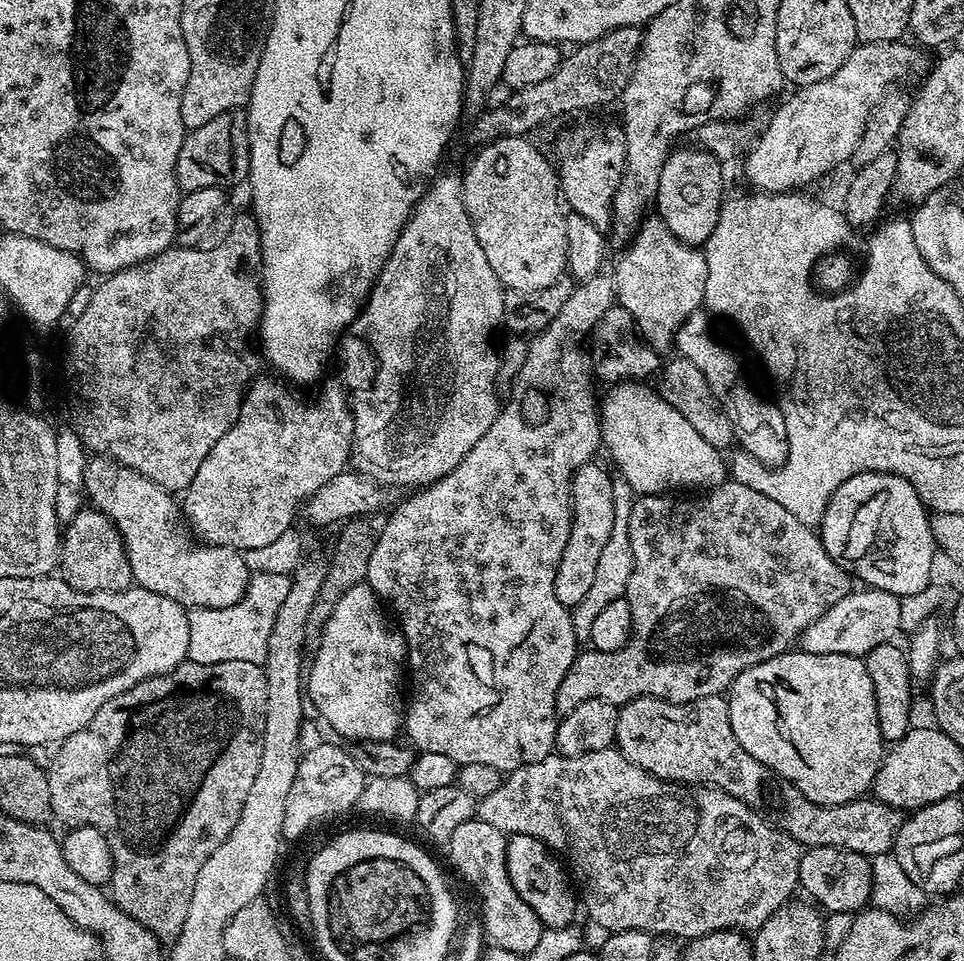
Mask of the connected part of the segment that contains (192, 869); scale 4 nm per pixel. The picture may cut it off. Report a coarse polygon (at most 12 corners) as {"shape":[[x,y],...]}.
{"shape":[[187,659],[55,749],[55,823],[161,942],[262,762],[266,674]]}

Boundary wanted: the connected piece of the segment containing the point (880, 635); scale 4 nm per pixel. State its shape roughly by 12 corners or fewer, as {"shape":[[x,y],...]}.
{"shape":[[864,586],[798,641],[863,658],[901,635],[901,597]]}

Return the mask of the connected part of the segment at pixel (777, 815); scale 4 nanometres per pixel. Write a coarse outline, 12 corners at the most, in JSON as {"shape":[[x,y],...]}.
{"shape":[[723,695],[620,708],[615,747],[660,780],[717,788],[805,849],[891,853],[875,798],[810,802],[742,750]]}

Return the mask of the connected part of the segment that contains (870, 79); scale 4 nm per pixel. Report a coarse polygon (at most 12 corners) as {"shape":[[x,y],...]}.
{"shape":[[903,39],[857,43],[797,87],[743,157],[757,192],[847,165],[880,99],[925,71]]}

